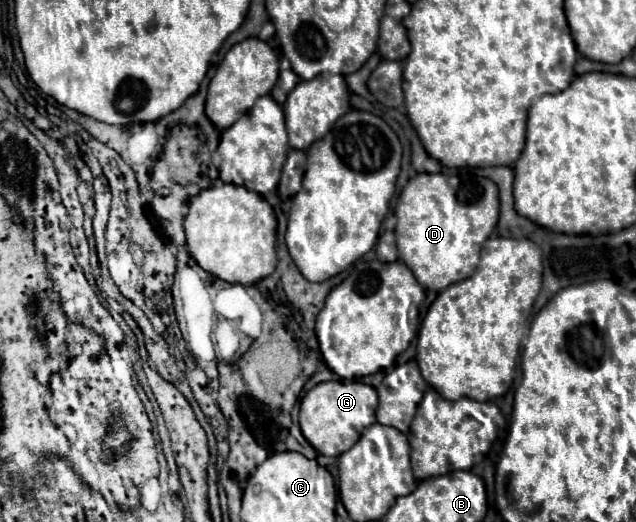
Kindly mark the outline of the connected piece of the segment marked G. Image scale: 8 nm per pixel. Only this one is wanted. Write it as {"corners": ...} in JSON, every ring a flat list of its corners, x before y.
{"corners":[[356,380,325,381,309,389,301,399,299,425,305,439,317,449,317,453,337,457,357,443,365,427,375,423,375,411,377,411,375,387]]}

